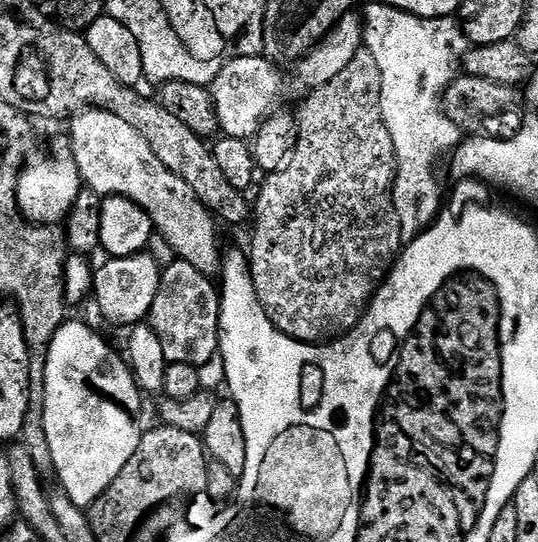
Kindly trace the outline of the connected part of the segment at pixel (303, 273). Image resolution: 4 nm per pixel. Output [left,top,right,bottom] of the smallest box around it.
[247,46,403,324]

